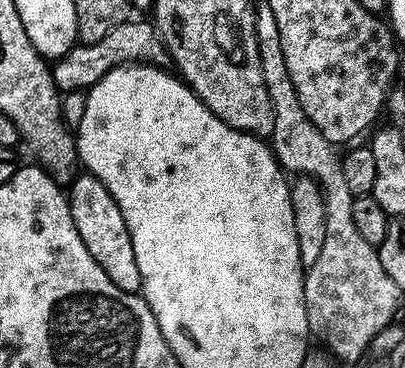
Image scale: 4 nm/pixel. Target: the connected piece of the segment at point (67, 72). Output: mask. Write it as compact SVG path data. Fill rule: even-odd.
M128 21L117 25L117 29L105 33L105 37L101 37L101 41L79 43L71 47L69 53L65 53L61 58L54 60L53 74L55 84L59 86L60 92L90 89L95 86L98 79L103 79L105 73L114 71L129 63L146 63L159 69L166 68L169 63L167 46L160 39L154 22L135 22Z

